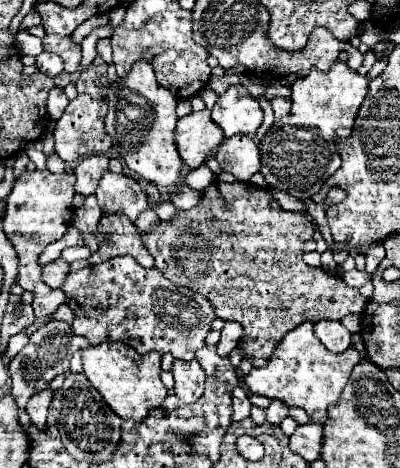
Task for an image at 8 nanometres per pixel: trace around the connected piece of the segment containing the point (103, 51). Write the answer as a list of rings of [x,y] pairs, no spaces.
[[[111,37],[99,39],[99,43],[97,43],[97,54],[102,57],[107,64],[112,63],[113,51],[111,47]]]

